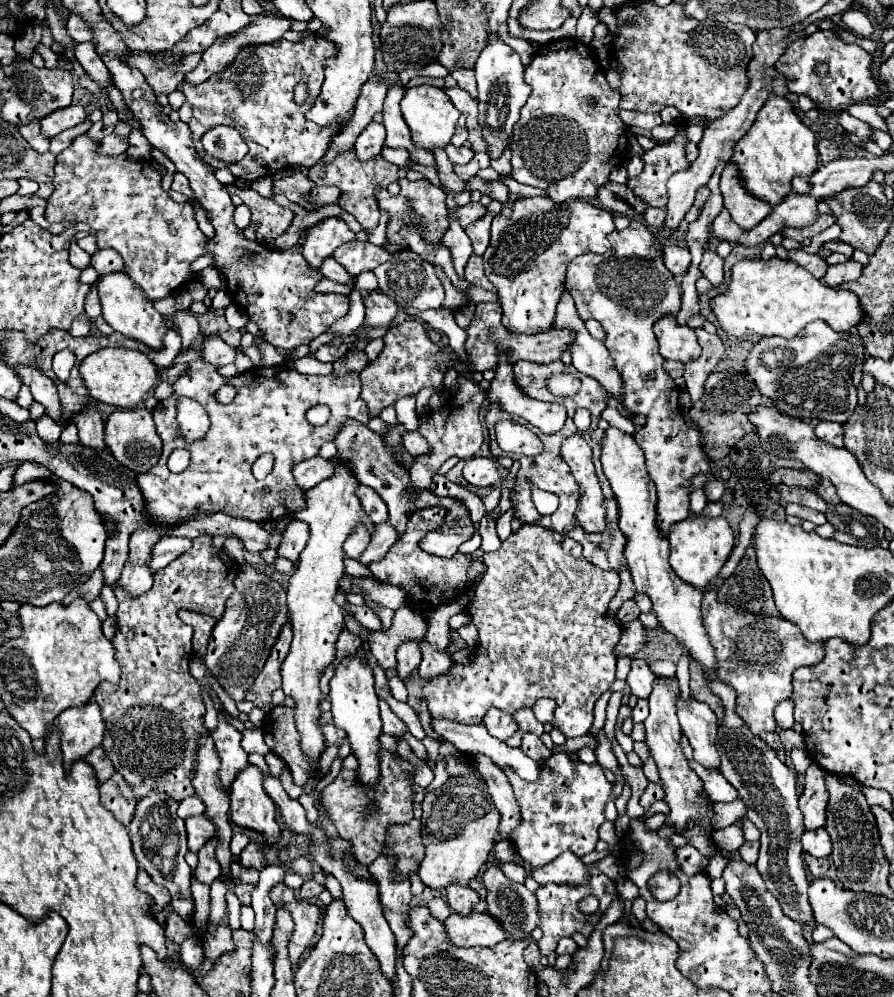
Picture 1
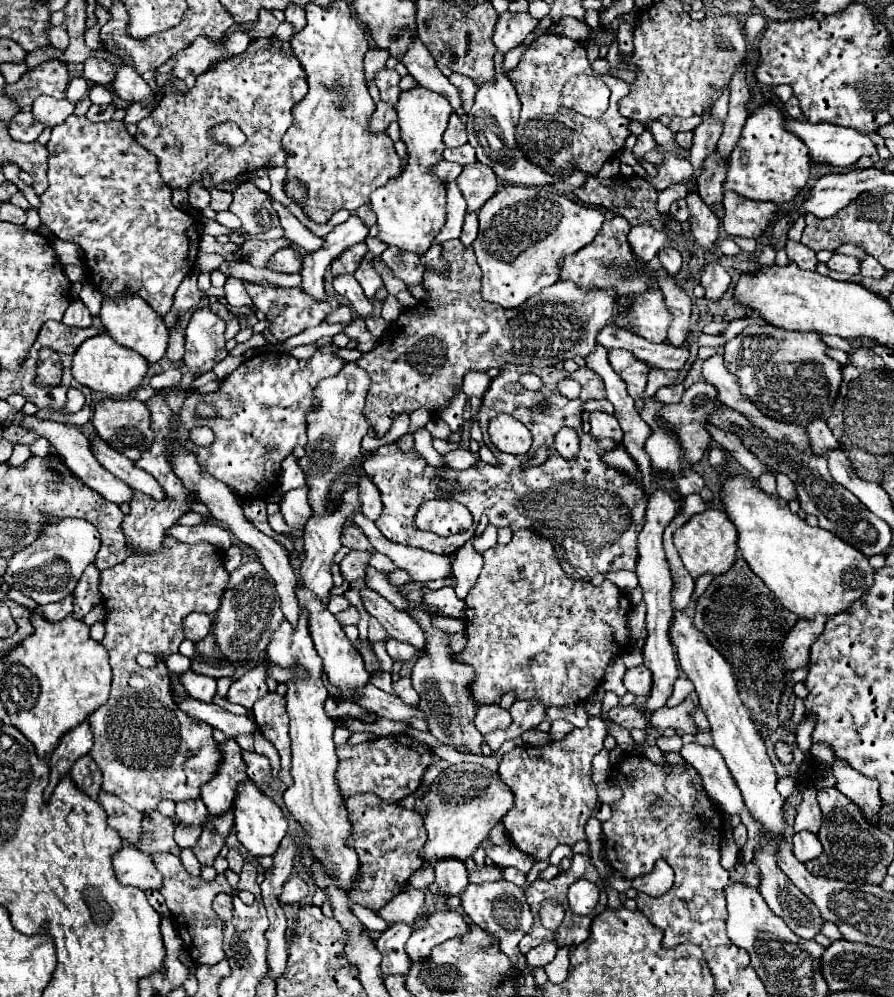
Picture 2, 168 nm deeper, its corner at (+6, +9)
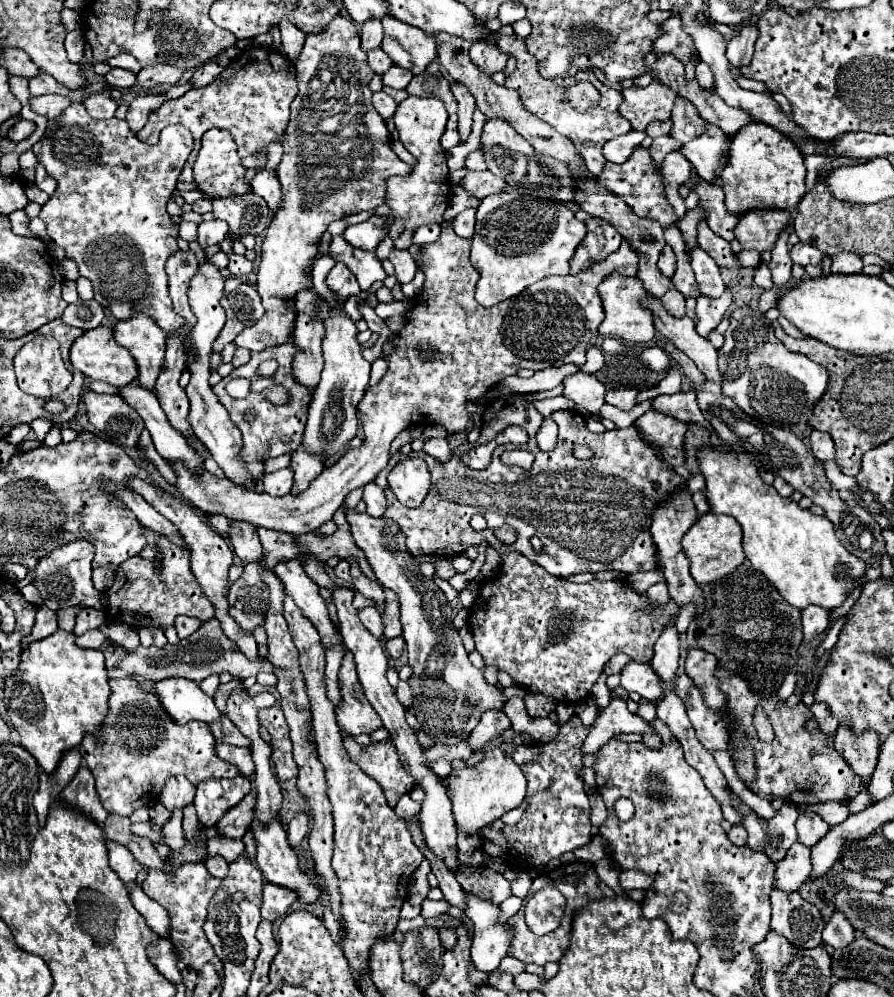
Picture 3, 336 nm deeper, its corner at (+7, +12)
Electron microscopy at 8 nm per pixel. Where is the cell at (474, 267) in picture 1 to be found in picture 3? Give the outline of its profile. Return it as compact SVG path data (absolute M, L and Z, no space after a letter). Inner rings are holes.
M442 228L442 234L436 242L424 246L424 256L418 258L418 262L424 266L426 282L424 288L412 306L412 318L408 318L402 332L398 332L392 340L392 352L388 354L388 370L380 378L376 386L370 386L360 402L360 422L364 430L364 442L360 448L348 450L334 466L324 468L324 472L310 484L310 488L302 494L286 494L280 498L268 496L266 492L250 492L226 478L216 478L214 474L206 472L202 468L202 478L194 478L188 468L184 468L180 462L170 462L174 472L178 474L178 490L186 500L190 500L196 508L200 508L206 514L222 514L232 520L244 520L250 524L258 524L272 530L282 530L288 534L306 534L316 528L320 528L324 522L332 520L334 512L340 508L342 500L356 488L366 486L372 482L378 472L388 464L390 458L390 442L408 426L430 426L430 424L442 424L448 432L460 432L468 426L470 414L464 408L466 400L476 402L488 388L498 384L502 378L516 374L520 368L530 370L544 370L550 366L562 366L562 364L576 364L582 366L586 362L586 350L596 344L598 332L596 328L604 320L604 308L598 294L598 286L602 280L606 280L610 274L620 276L636 276L640 254L630 246L628 240L622 240L622 246L608 256L608 260L600 264L592 264L592 268L578 272L576 276L548 276L542 282L532 284L528 290L520 292L518 296L504 300L492 308L484 308L474 298L474 288L478 282L478 272L470 264L470 240L460 238L454 234L452 228Z

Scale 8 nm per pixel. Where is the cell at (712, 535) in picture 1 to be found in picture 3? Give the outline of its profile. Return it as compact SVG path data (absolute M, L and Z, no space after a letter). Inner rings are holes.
M714 512L702 514L684 534L680 544L686 558L690 560L690 574L698 584L720 580L722 576L730 574L734 568L738 568L746 558L742 552L742 528L732 516L724 516L724 514L714 514Z

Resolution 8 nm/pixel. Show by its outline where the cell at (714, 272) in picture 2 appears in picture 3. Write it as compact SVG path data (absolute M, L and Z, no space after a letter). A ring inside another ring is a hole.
M730 288L724 290L724 294L720 298L708 298L708 296L698 296L698 304L696 304L696 330L700 332L700 336L708 336L710 330L714 330L724 312L728 310L728 306L732 304L732 292Z

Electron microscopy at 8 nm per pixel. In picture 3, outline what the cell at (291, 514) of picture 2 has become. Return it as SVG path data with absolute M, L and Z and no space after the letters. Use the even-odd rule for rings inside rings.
M298 448L292 454L290 466L294 470L292 494L304 492L320 476L320 472L324 470L324 464L320 464L320 460L316 460L314 456L308 456L308 452L304 452L304 448Z

